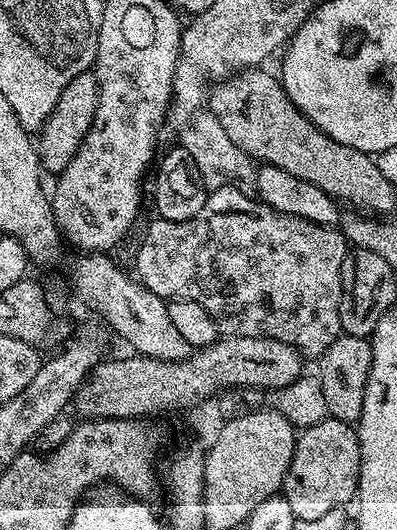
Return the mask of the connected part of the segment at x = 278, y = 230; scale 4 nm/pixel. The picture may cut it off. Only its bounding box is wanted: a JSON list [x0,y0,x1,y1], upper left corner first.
[134,185,349,360]

